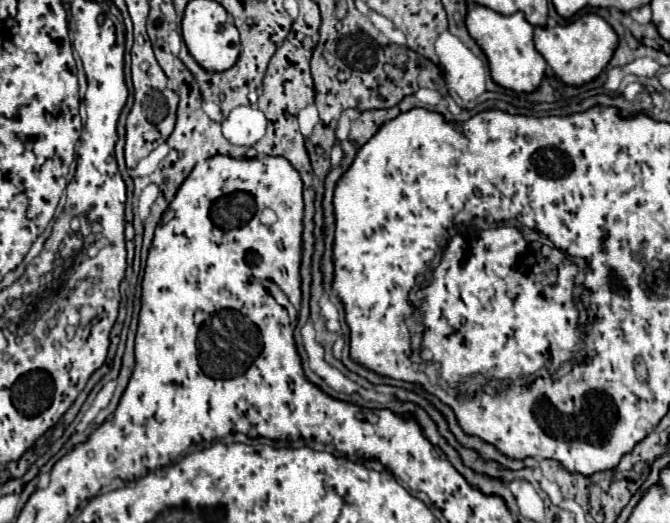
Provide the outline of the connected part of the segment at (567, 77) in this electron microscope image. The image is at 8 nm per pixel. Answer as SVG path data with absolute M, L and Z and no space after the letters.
M584 14L576 22L568 26L556 28L536 28L534 30L534 44L536 50L544 56L550 64L554 74L568 86L582 86L600 76L600 72L608 66L618 48L618 34L612 26L596 14Z

